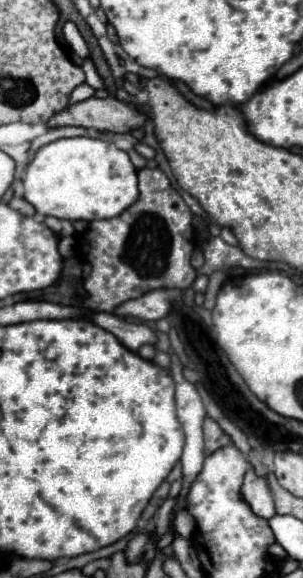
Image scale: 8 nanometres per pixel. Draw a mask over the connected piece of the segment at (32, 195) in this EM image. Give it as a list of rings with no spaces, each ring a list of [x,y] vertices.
[[[71,137],[57,139],[45,147],[41,147],[27,167],[27,175],[23,179],[25,199],[35,207],[39,215],[51,215],[67,221],[93,221],[93,219],[111,219],[123,213],[131,203],[137,201],[137,169],[131,165],[129,155],[117,149],[113,143],[91,137]]]

